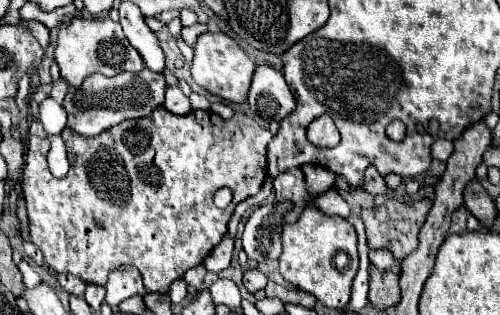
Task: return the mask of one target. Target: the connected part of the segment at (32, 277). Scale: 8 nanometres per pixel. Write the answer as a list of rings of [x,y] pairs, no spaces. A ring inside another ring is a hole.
[[[21,260],[19,270],[21,270],[21,274],[23,274],[23,282],[25,282],[25,286],[27,286],[27,288],[37,286],[37,284],[41,282],[41,276],[39,276],[31,266],[29,266],[29,262],[27,262],[27,260]]]

